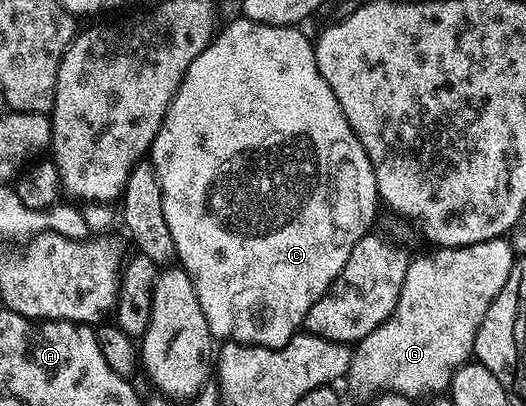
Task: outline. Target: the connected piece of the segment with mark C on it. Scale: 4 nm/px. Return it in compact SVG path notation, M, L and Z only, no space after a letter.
M236 16L223 30L224 27L197 56L194 64L186 68L186 76L162 120L162 128L158 128L158 136L150 151L150 165L161 186L162 212L174 240L176 257L194 284L198 304L202 304L202 316L206 316L206 324L213 339L241 342L243 346L268 346L277 350L286 345L293 334L303 327L306 312L314 308L317 300L340 275L342 268L346 268L346 260L350 260L354 244L358 244L360 237L369 233L367 214L375 212L376 206L372 201L377 201L378 198L374 168L370 164L366 148L362 148L358 136L354 136L334 92L330 92L330 84L322 80L322 72L318 72L316 63L313 39L308 39L303 34L303 29L294 26L267 26Z

